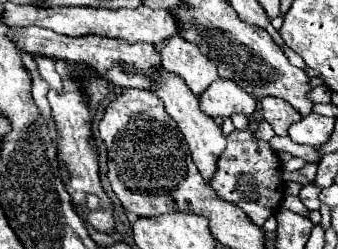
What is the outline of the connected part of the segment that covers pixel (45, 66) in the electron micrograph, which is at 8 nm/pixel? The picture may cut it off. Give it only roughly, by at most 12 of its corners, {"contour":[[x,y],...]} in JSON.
{"contour":[[34,56],[48,86],[62,90],[56,62],[46,56]]}

